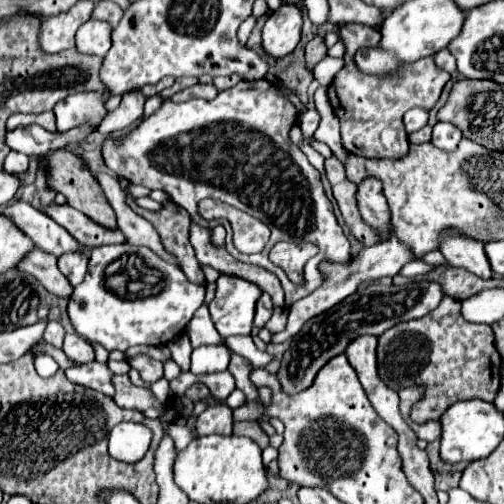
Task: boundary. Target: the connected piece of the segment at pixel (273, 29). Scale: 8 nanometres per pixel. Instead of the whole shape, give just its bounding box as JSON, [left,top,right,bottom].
[263,4,303,58]

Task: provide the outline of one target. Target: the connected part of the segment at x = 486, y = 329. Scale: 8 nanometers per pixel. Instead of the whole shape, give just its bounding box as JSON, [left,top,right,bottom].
[377,296,501,424]

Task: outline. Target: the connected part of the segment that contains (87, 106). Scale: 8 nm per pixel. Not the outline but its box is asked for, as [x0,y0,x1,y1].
[53,92,109,132]

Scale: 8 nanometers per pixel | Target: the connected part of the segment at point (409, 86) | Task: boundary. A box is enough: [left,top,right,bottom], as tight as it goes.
[327,24,449,158]

